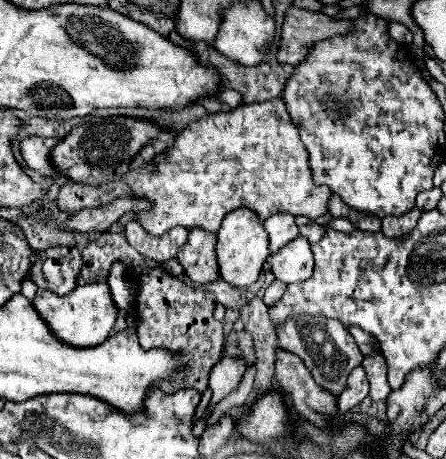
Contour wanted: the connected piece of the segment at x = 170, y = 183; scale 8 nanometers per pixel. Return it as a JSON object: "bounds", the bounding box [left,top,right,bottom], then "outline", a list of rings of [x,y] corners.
{"bounds":[128,97,332,235],"outline":[[[280,97],[264,103],[242,105],[226,113],[220,111],[214,115],[206,115],[190,123],[176,135],[174,147],[156,159],[156,165],[158,169],[154,173],[138,171],[130,175],[130,189],[134,197],[144,197],[152,201],[154,207],[146,213],[130,213],[128,217],[136,219],[152,235],[162,235],[174,225],[182,225],[188,229],[202,227],[206,231],[216,233],[220,229],[222,219],[238,207],[248,207],[256,211],[262,221],[276,213],[304,215],[312,221],[328,213],[328,199],[332,191],[328,191],[328,187],[312,183],[310,167],[304,157],[304,145],[300,143],[296,125],[292,123],[288,109]]]}

